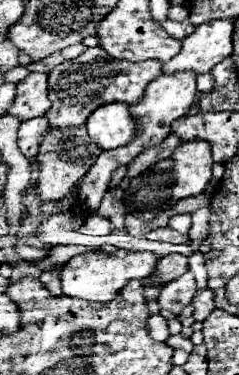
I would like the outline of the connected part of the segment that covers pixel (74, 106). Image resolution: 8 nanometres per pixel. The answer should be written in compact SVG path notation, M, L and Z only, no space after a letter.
M102 47L86 49L80 57L72 61L64 61L58 67L54 67L48 75L48 89L50 89L50 101L52 107L46 113L46 119L52 127L82 127L88 119L88 115L106 103L138 103L144 97L144 89L150 81L154 81L162 73L160 61L142 61L142 63L130 63L120 59L104 59Z

